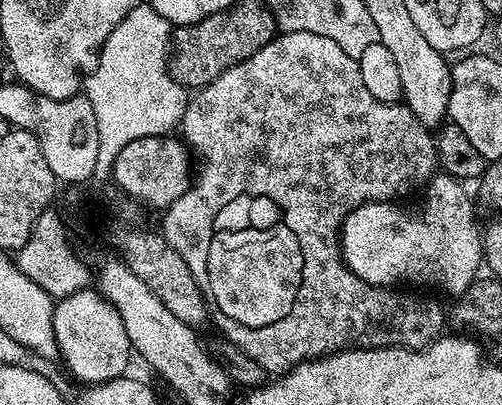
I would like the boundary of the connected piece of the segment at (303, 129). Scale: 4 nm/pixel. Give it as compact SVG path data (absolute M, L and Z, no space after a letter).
M306 31L279 33L268 44L264 44L264 48L260 48L260 52L256 52L252 56L248 56L248 60L228 68L220 76L216 76L216 80L201 87L195 94L198 95L195 98L193 95L186 103L186 111L180 123L180 131L182 130L180 138L192 151L195 159L197 159L196 157L202 158L202 175L199 178L197 175L191 181L188 190L161 215L163 216L162 227L160 227L161 235L166 238L168 245L172 248L178 246L178 242L182 242L182 234L202 234L202 238L206 238L206 222L210 222L210 210L214 210L214 198L226 198L226 202L230 202L230 198L238 198L238 194L246 194L246 198L266 198L266 202L258 202L258 206L262 206L262 210L254 210L254 202L246 202L246 210L250 210L250 214L242 214L242 210L238 210L238 206L234 206L234 226L250 226L250 230L246 230L246 234L230 234L230 238L226 238L226 246L222 246L222 250L214 250L213 247L210 247L210 258L218 260L218 266L212 264L212 268L222 270L220 280L226 280L226 274L230 274L230 262L234 262L234 258L230 258L230 250L234 250L234 254L242 254L242 262L246 262L246 254L250 254L250 258L254 258L254 266L258 266L258 270L262 270L262 266L266 266L266 286L262 286L262 274L246 274L246 278L242 278L242 282L238 282L238 286L234 286L234 290L238 290L238 298L234 298L234 300L232 300L232 282L226 280L226 310L230 310L228 302L234 302L234 310L238 310L238 304L244 304L242 324L237 323L238 318L230 318L230 314L226 314L226 310L222 310L222 302L218 302L218 298L214 298L214 282L210 282L210 274L214 274L214 270L210 270L208 256L200 262L202 268L189 268L204 296L211 321L215 322L219 328L218 332L225 337L234 328L244 330L242 332L244 336L238 338L238 346L252 360L256 360L257 364L262 365L267 372L274 376L285 374L287 370L299 366L301 362L311 362L313 358L320 358L340 350L384 348L385 346L401 346L403 350L422 350L426 346L432 345L435 338L443 333L444 310L426 298L413 298L410 294L394 294L398 292L390 288L369 286L348 269L342 260L340 249L342 222L353 210L360 208L365 202L393 202L405 199L402 198L405 194L412 193L417 186L418 189L425 187L436 173L438 152L435 139L432 137L431 131L423 126L422 121L411 112L409 106L397 102L376 100L376 96L372 96L372 92L368 92L368 87L364 85L364 76L360 76L360 64L356 58L344 52L344 49L340 48L336 41Z

